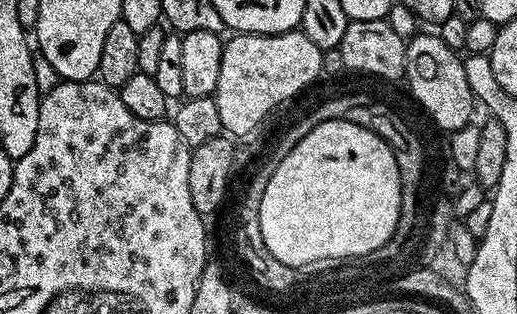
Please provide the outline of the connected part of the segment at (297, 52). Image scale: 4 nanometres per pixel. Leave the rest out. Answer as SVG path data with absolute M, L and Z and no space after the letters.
M300 29L284 31L278 35L234 34L226 38L221 49L219 65L219 85L215 98L219 105L219 121L222 132L230 136L249 135L280 103L293 99L304 87L309 87L323 71L323 51Z

